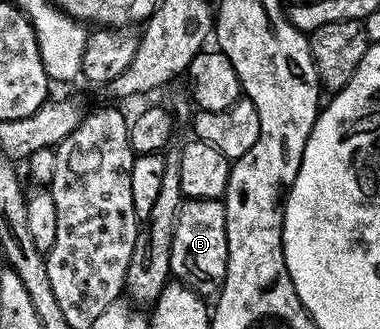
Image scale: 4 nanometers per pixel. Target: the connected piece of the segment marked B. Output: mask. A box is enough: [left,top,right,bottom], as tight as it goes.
[171,200,227,298]

